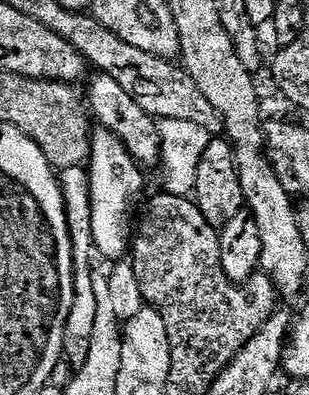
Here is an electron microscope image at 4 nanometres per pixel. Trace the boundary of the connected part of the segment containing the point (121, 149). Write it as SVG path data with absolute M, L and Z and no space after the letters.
M97 128L93 132L93 152L87 163L91 180L91 232L98 255L108 260L121 260L130 253L135 230L129 221L133 218L133 205L145 186L142 167L129 155L129 149L112 131Z

